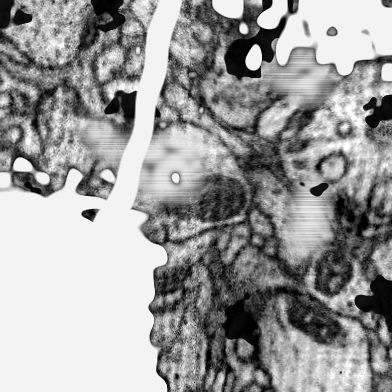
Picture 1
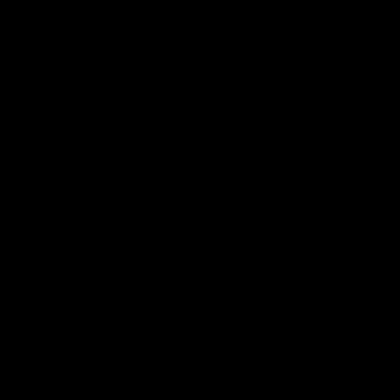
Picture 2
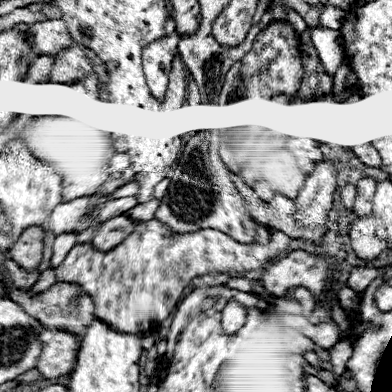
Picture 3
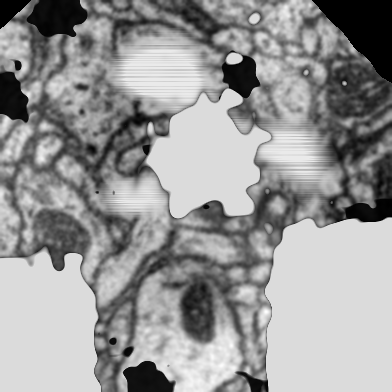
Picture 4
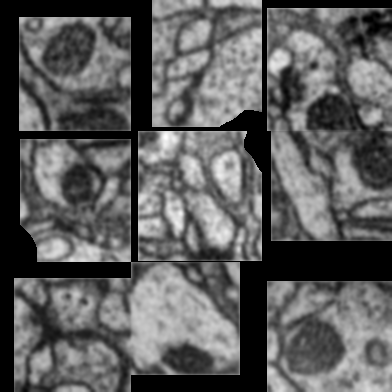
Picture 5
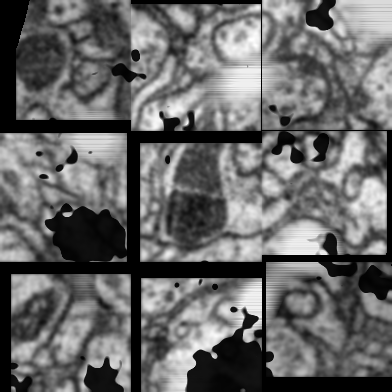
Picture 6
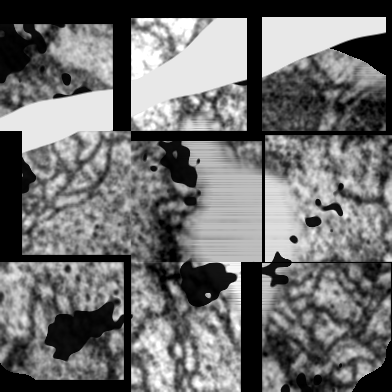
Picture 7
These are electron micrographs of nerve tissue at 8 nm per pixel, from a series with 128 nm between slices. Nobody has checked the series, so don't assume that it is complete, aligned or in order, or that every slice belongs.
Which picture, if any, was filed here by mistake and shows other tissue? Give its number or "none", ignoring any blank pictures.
7

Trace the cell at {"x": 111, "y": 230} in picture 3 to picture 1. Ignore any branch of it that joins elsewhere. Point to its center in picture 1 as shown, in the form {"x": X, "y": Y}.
{"x": 259, "y": 222}

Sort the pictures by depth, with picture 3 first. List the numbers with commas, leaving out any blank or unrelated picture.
3, 6, 1, 5, 4

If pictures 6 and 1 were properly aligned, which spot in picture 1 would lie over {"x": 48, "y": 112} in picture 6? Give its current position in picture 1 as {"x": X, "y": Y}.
{"x": 182, "y": 374}

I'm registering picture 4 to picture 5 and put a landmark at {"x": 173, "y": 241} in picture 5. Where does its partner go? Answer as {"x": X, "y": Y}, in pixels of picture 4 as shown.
{"x": 66, "y": 152}

